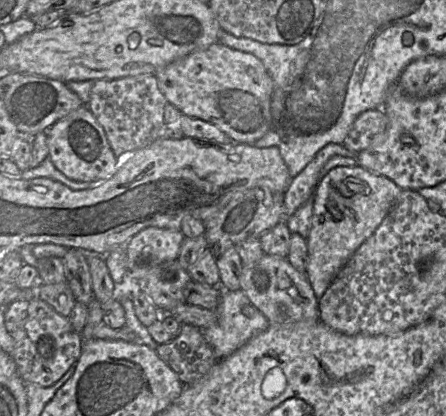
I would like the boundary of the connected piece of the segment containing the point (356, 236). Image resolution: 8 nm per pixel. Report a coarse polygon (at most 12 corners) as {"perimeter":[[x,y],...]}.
{"perimeter":[[359,165],[318,182],[307,278],[319,300],[402,189]]}

